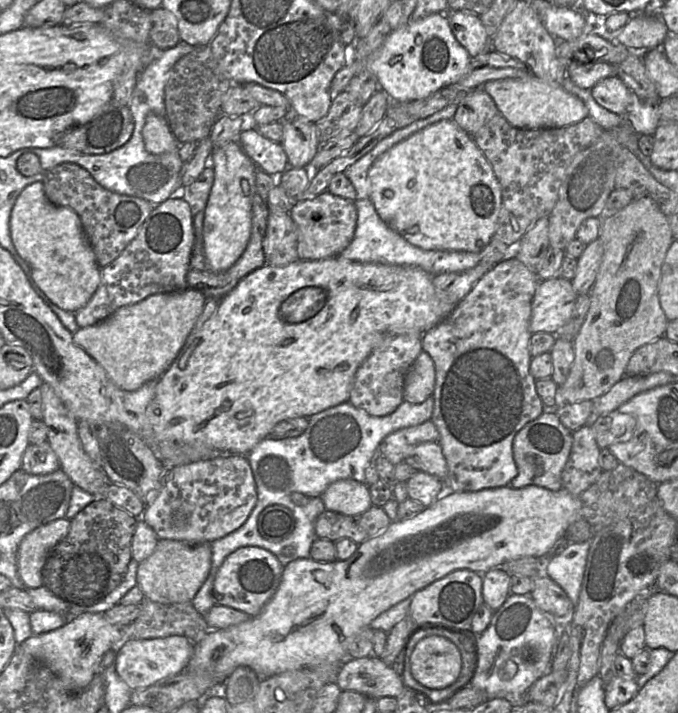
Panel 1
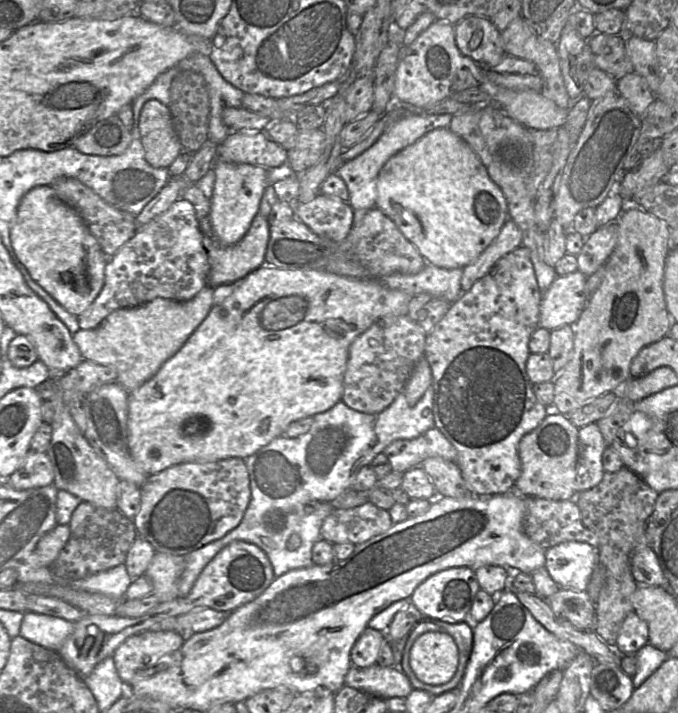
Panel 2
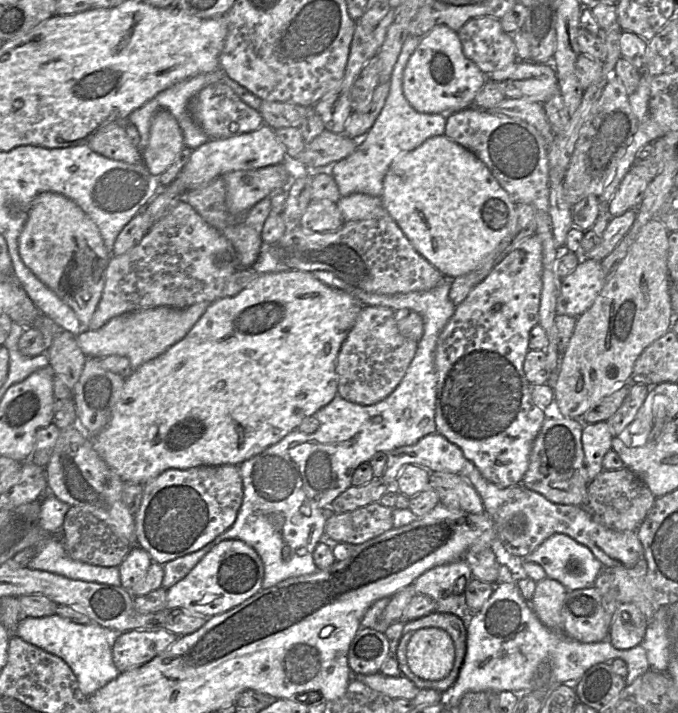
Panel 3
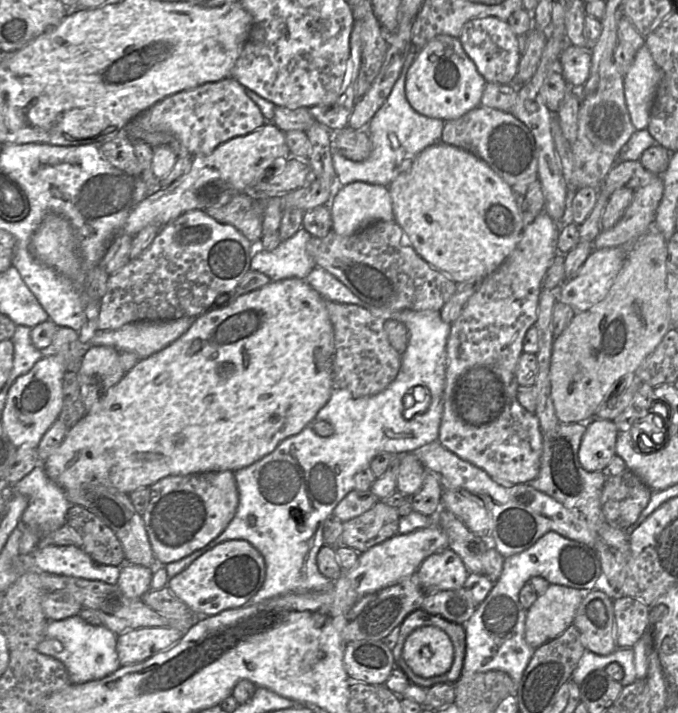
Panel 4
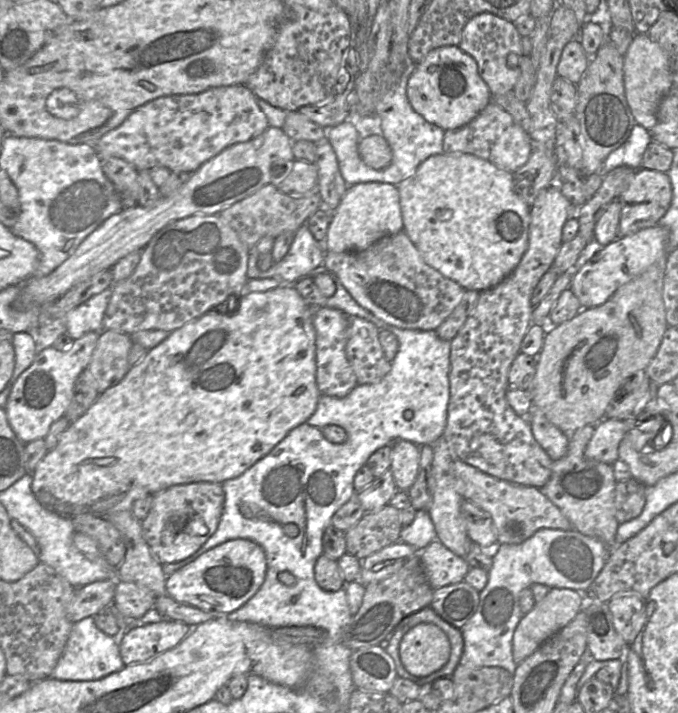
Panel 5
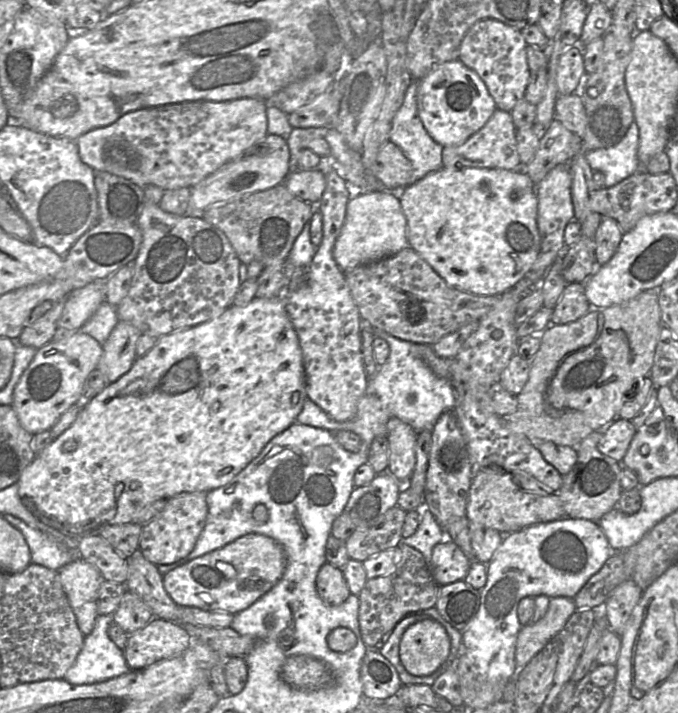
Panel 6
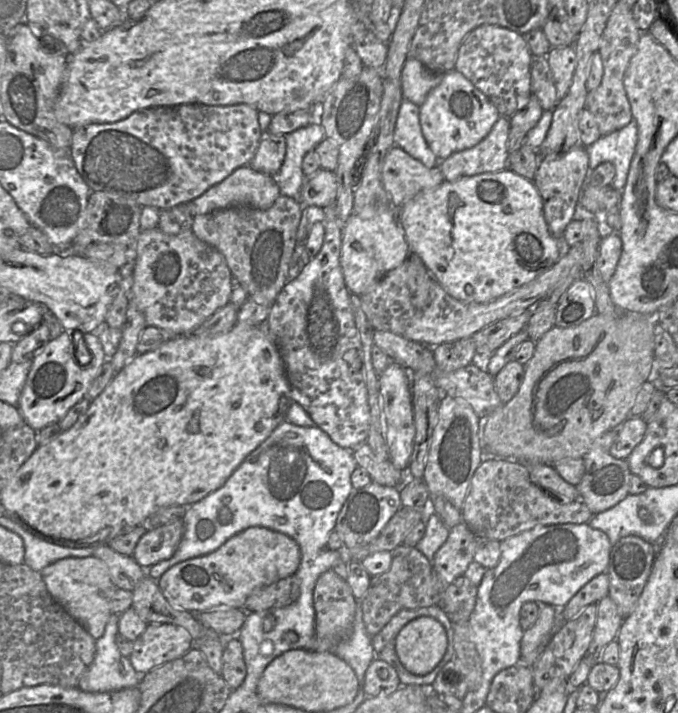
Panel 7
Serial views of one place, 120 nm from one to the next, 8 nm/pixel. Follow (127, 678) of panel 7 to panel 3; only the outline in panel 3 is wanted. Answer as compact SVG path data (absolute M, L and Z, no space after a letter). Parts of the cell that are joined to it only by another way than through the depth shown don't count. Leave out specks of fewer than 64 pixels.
M58 615L40 618L25 617L17 625L12 635L60 657L73 671L79 688L85 696L91 696L120 672L113 661L113 646L117 633L95 623L78 624Z

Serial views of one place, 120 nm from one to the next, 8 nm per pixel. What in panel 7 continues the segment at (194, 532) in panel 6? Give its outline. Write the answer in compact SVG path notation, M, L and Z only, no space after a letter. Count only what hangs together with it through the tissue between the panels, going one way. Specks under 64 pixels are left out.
M180 518L149 528L139 539L132 557L144 569L170 559L178 549L183 533L184 523Z

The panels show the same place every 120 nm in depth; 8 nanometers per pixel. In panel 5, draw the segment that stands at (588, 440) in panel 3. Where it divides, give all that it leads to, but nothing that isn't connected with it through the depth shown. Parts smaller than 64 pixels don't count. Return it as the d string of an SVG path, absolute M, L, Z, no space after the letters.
M604 418L595 426L595 432L585 449L589 460L613 465L619 459L619 445L629 431L622 420Z

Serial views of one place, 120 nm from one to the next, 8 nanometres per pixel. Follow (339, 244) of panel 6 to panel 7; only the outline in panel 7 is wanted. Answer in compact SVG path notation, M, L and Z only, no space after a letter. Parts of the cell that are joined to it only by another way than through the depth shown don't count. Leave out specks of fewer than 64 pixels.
M392 208L370 219L351 214L342 230L340 265L348 290L358 296L366 293L380 278L400 266L410 254L402 226Z

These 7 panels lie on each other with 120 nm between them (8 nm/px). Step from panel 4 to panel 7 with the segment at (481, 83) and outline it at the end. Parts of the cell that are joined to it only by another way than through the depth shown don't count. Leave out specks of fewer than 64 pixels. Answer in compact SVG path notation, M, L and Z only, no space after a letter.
M454 69L442 75L441 82L428 93L420 106L421 131L438 160L477 145L488 135L499 117L493 103Z

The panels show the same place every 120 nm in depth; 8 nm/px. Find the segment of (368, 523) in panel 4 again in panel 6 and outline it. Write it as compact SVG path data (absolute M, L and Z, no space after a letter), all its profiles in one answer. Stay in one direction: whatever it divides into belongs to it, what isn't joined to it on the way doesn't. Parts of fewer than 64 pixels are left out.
M398 506L390 508L369 528L355 528L345 541L350 559L360 562L378 553L397 548L402 542L402 529L407 512Z

